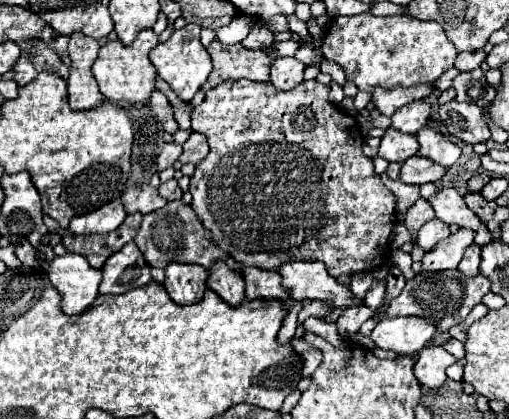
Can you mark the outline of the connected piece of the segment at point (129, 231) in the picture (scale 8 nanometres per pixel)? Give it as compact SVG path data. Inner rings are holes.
M134 213L134 215L128 215L124 219L124 223L108 235L88 235L88 237L86 235L84 237L82 235L68 235L62 239L62 243L68 251L84 255L92 267L100 269L112 253L122 249L126 243L134 241L136 231L140 227L140 221L142 221L142 215Z

